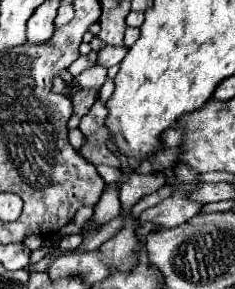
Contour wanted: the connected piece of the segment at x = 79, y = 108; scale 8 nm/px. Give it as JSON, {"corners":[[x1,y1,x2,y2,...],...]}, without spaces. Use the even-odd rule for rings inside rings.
{"corners":[[80,89,78,93,72,95,74,113,72,113,70,121,68,121,68,129,76,129,76,127,78,127,82,115,88,113,88,109,92,107,92,103,94,103,96,97,98,97,98,91,94,91,94,89]]}

